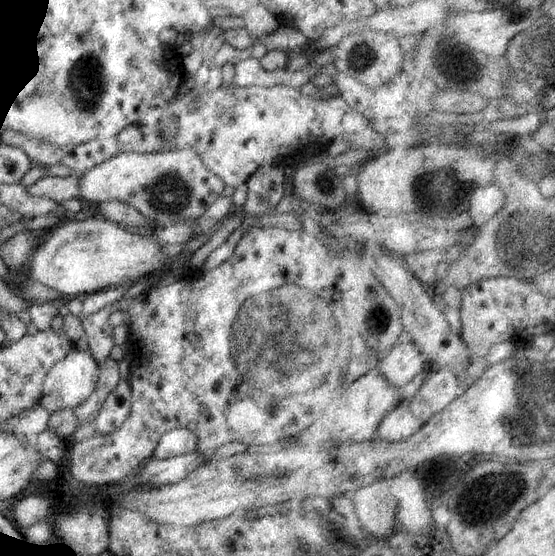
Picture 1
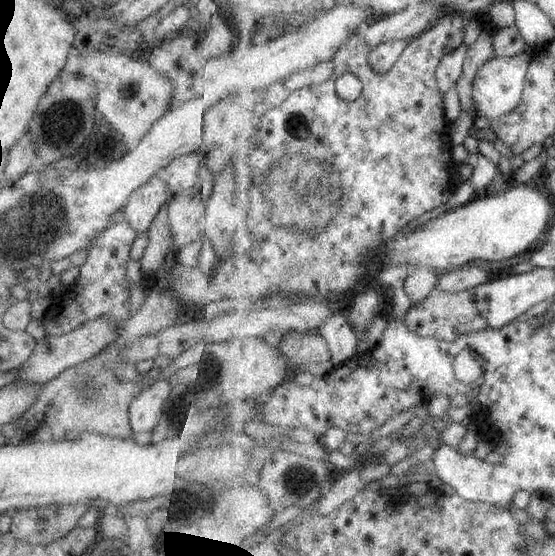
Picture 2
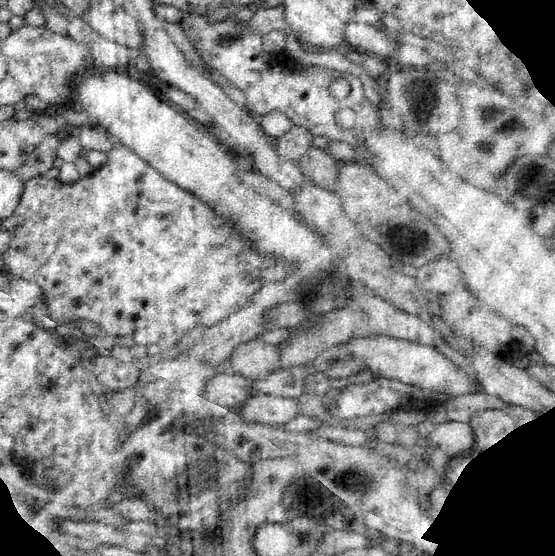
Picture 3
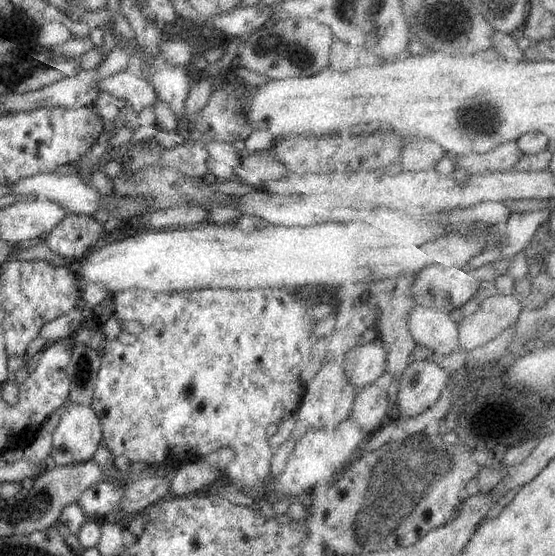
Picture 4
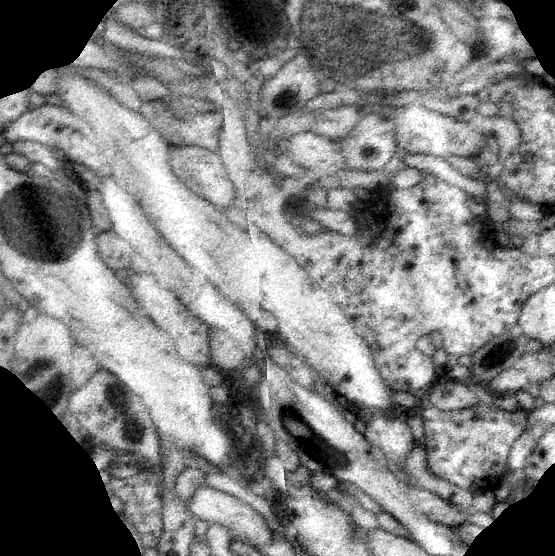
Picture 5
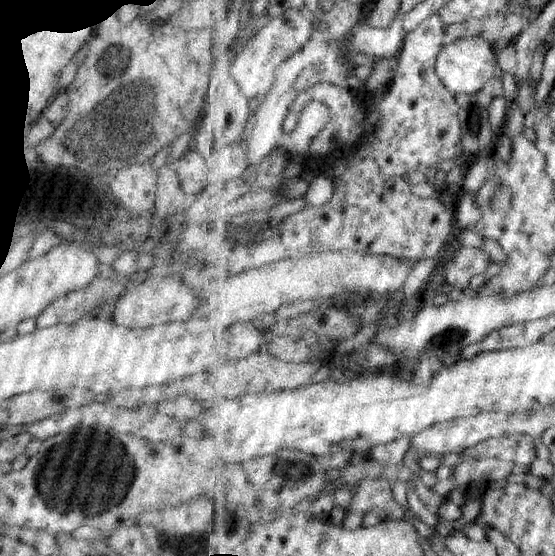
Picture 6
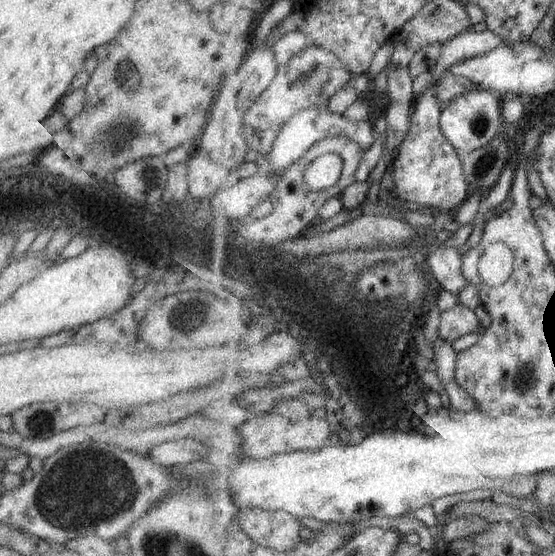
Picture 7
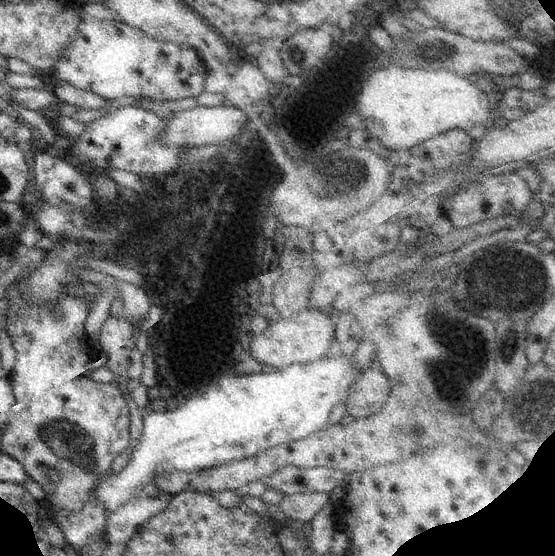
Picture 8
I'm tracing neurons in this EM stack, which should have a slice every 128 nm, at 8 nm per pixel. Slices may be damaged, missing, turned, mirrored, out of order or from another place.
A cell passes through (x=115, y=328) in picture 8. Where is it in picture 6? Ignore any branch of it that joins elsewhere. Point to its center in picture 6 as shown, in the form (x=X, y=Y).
(x=466, y=263)

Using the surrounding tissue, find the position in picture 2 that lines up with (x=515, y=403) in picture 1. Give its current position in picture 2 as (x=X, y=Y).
(x=56, y=228)

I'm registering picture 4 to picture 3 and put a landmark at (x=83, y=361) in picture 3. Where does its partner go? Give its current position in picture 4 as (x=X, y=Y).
(x=224, y=491)

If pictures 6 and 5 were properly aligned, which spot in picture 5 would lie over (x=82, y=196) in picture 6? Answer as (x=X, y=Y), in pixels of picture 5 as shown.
(x=266, y=42)

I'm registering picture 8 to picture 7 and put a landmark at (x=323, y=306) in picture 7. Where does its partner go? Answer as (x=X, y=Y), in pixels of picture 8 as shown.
(x=221, y=258)

